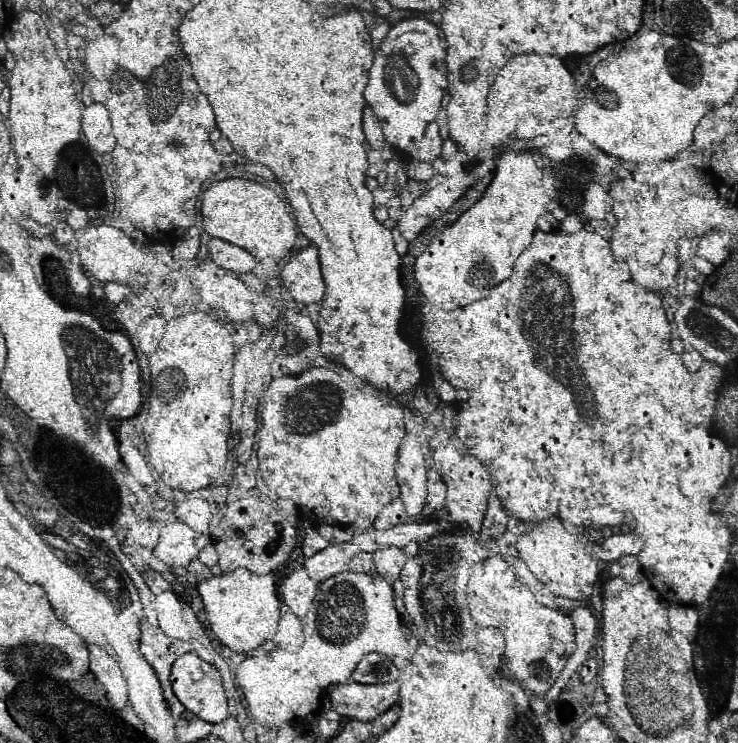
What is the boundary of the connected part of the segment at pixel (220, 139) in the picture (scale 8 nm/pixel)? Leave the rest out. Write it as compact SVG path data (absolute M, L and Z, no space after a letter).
M218 128L210 134L210 142L212 142L214 150L220 152L220 154L230 154L230 152L234 150L234 148L232 148L232 142L230 142Z

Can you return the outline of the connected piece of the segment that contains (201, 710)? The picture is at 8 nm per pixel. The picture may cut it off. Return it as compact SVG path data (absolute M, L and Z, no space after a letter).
M186 652L182 656L176 658L176 662L170 668L170 686L174 696L178 698L180 704L184 704L184 708L188 712L192 712L194 716L198 716L200 720L206 722L222 722L228 718L228 706L226 706L226 690L222 686L222 678L220 672L210 666L208 662L204 662L202 658L198 658L194 652Z

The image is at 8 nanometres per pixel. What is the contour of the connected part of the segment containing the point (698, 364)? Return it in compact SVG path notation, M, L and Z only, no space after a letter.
M686 346L684 352L682 352L682 364L688 368L688 372L698 372L702 368L704 360L702 360L702 356L696 350Z

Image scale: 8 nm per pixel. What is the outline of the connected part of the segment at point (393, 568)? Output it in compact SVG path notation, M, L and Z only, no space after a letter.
M380 548L374 552L374 570L382 576L398 576L408 558L402 548Z

